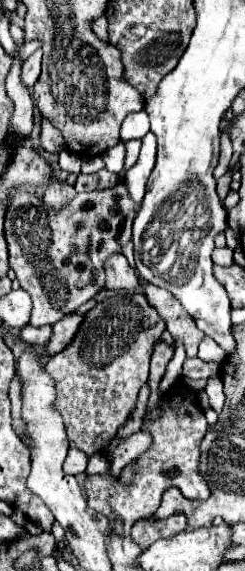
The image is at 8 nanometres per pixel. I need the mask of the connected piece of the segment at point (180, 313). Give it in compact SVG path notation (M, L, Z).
M140 281L140 285L144 289L144 295L146 295L148 303L166 321L170 335L174 339L184 341L188 357L196 357L198 355L198 345L204 339L204 333L194 325L194 319L186 313L186 309L182 309L180 301L166 289L154 287L154 285L146 283L146 281Z

